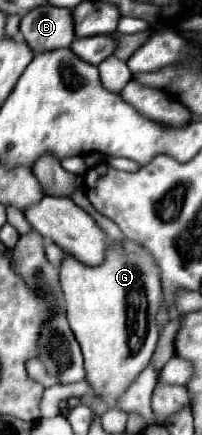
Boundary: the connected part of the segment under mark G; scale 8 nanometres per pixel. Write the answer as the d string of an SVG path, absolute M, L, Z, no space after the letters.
M111 243L107 247L105 261L99 267L87 267L65 253L63 263L59 267L59 283L65 297L69 327L77 343L81 345L81 351L85 357L87 381L95 389L97 397L113 403L135 381L135 377L149 365L155 343L159 339L159 327L155 319L161 305L159 269L143 247L139 245L117 247Z

